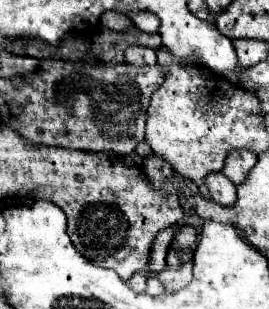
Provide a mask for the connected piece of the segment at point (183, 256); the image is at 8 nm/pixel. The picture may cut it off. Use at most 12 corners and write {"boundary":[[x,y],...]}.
{"boundary":[[190,225],[176,233],[166,265],[176,269],[194,257],[198,233]]}

